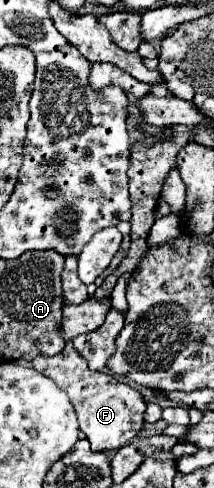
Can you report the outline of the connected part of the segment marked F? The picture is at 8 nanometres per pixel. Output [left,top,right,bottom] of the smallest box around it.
[32,342,146,452]

